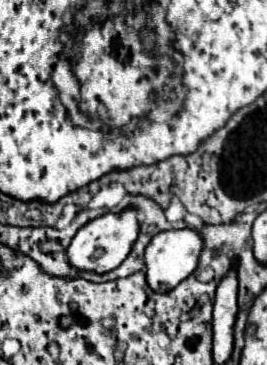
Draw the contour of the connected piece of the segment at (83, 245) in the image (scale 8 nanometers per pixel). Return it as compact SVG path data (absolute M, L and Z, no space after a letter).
M127 209L121 215L107 213L103 217L89 221L87 225L83 225L77 231L77 235L73 237L65 255L71 263L71 267L75 267L79 271L109 273L123 263L123 259L129 255L137 237L139 237L139 223L137 223L137 217L135 217L135 209Z

